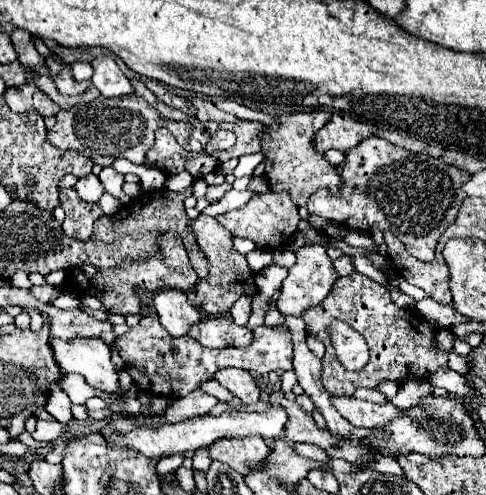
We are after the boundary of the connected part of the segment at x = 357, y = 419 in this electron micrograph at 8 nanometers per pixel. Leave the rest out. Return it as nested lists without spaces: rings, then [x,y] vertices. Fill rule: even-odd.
[[[333,397],[331,399],[341,417],[345,417],[353,427],[385,427],[393,419],[401,417],[405,411],[393,403],[375,405],[355,397]]]

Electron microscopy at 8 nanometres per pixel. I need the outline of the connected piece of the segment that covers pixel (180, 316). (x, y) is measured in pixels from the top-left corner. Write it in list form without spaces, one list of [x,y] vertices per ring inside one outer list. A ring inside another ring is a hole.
[[[165,289],[155,297],[155,309],[161,325],[175,337],[187,335],[189,329],[201,321],[199,309],[193,307],[187,295],[179,289]]]

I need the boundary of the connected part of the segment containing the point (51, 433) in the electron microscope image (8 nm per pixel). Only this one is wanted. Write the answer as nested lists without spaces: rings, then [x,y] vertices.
[[[38,420],[36,429],[32,437],[40,442],[54,441],[60,437],[64,437],[69,431],[69,428],[58,421],[43,421]]]

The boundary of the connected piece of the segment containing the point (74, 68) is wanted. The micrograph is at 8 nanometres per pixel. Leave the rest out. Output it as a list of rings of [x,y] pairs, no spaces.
[[[73,63],[71,65],[71,73],[77,77],[77,79],[91,79],[91,75],[93,75],[93,67],[91,67],[91,63]]]

